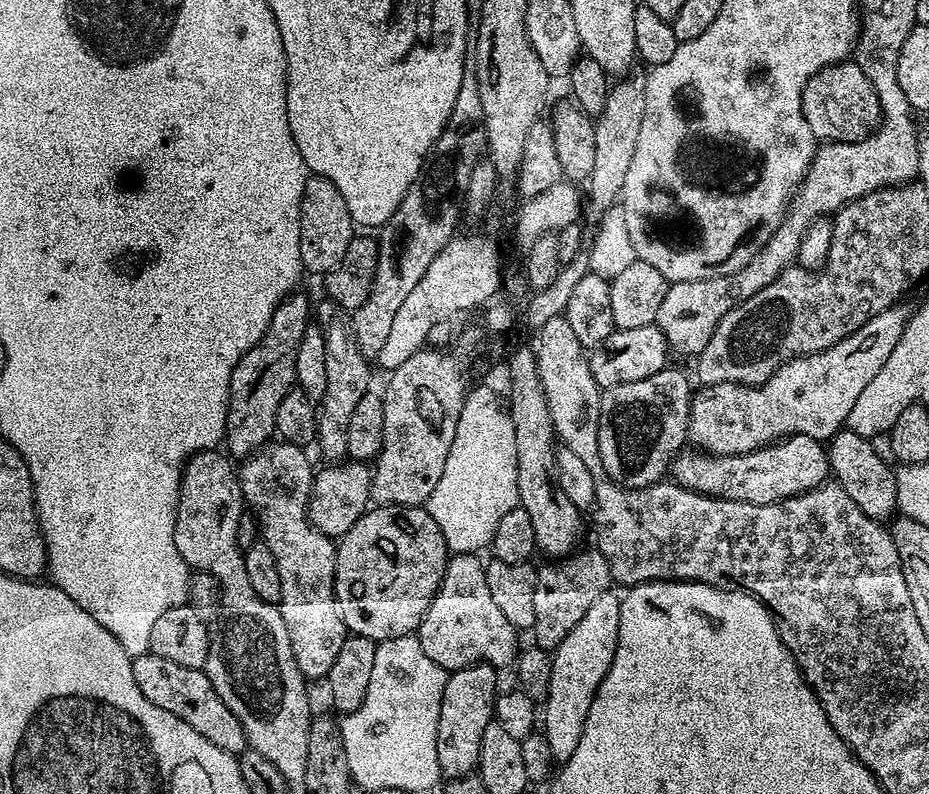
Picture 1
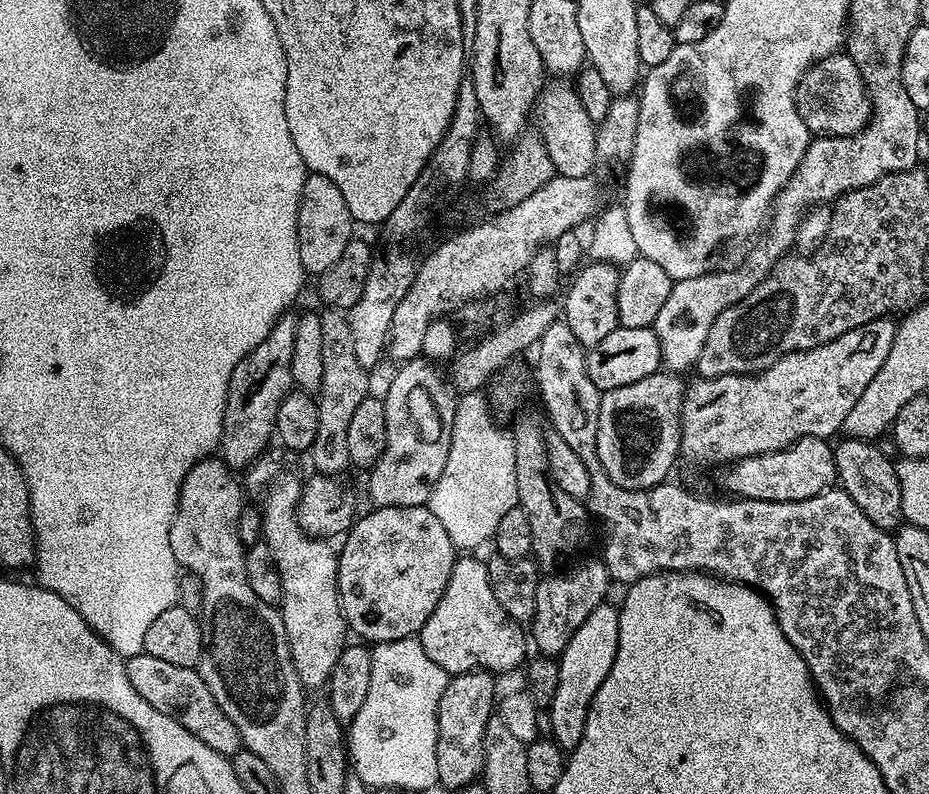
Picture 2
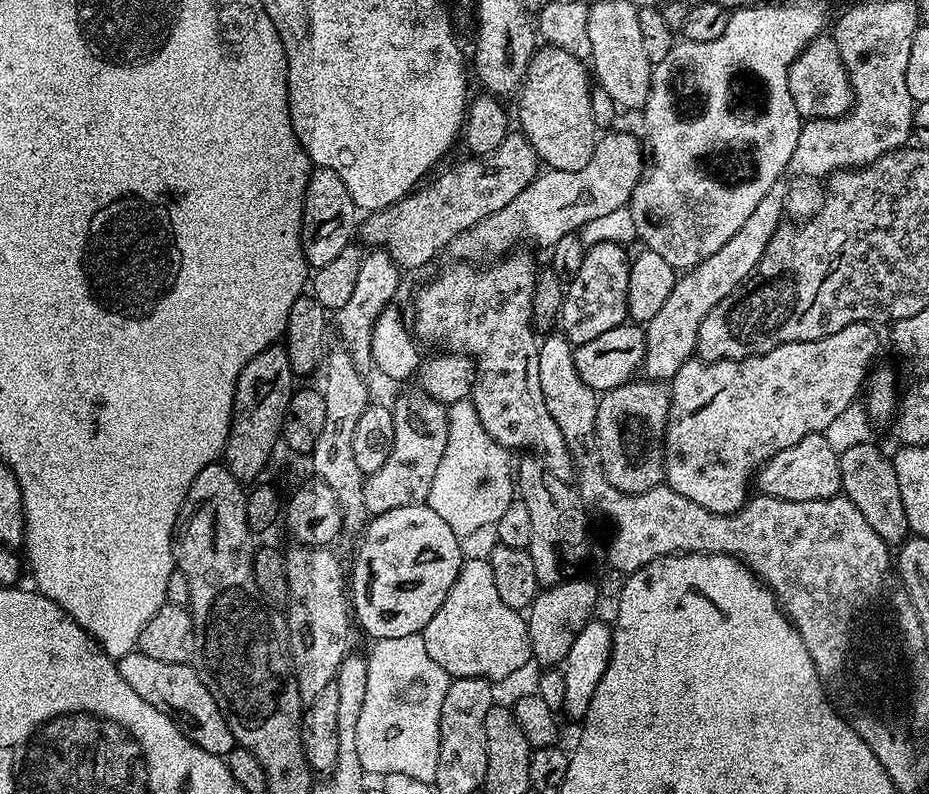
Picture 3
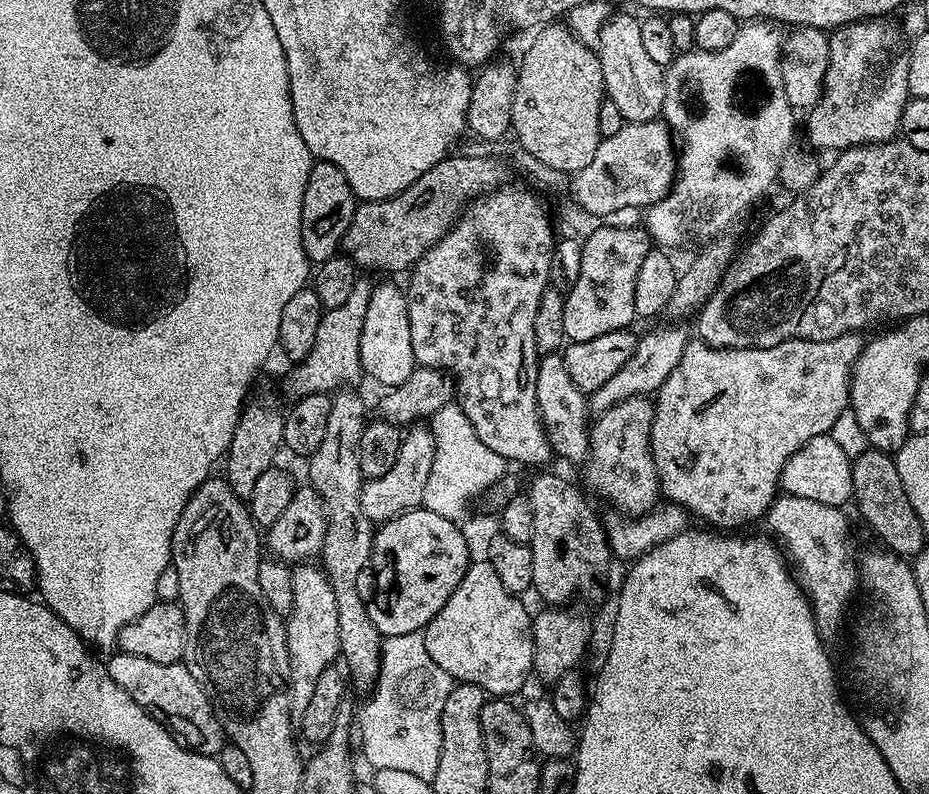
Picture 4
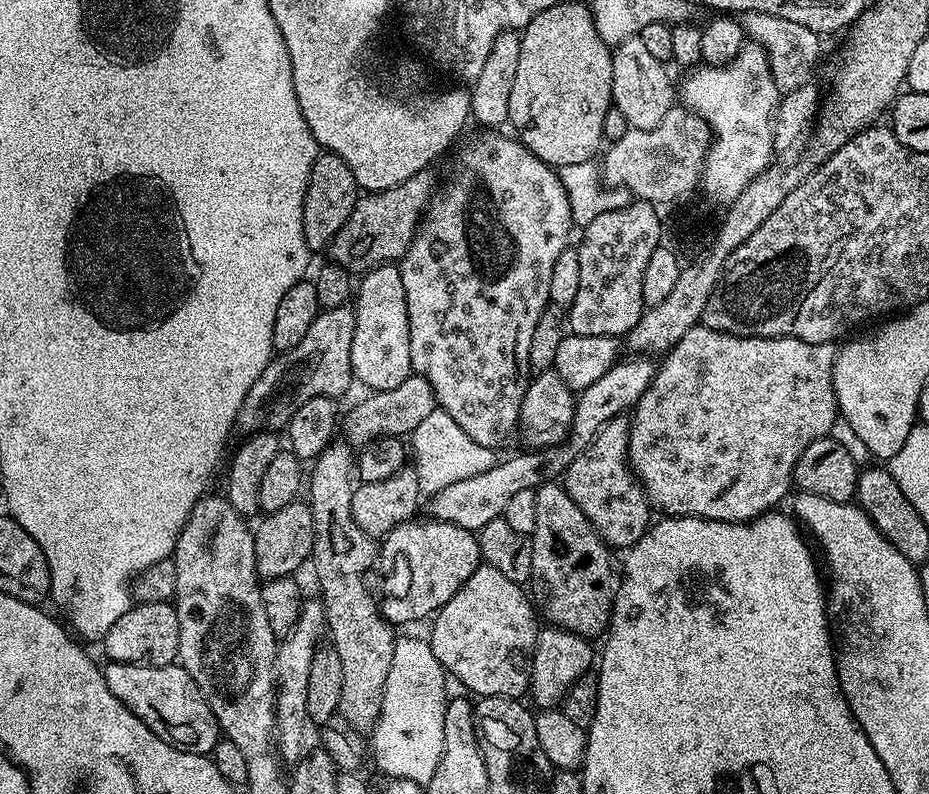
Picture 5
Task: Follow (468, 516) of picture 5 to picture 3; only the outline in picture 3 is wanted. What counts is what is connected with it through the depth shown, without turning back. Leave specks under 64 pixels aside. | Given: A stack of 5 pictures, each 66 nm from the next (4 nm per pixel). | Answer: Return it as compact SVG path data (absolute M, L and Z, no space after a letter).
M778 183L762 197L758 206L754 206L754 214L746 218L742 230L738 230L738 234L734 234L734 238L730 238L730 242L726 242L718 254L710 254L710 258L703 260L696 268L687 269L677 279L674 290L670 290L670 298L666 298L666 306L662 306L662 310L658 310L658 314L654 314L644 328L646 350L642 372L647 379L671 381L682 365L693 359L702 318L706 318L706 314L710 314L710 310L718 306L722 298L736 291L755 272L770 238L779 230L785 216L786 188L783 183Z

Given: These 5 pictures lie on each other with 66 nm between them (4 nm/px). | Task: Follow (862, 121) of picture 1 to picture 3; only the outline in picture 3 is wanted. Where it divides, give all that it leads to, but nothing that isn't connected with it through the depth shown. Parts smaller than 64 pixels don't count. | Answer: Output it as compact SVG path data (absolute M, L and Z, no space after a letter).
M821 34L811 40L788 67L788 89L801 117L817 120L836 120L852 111L854 89L848 80L848 71L838 54L838 46L831 35Z

